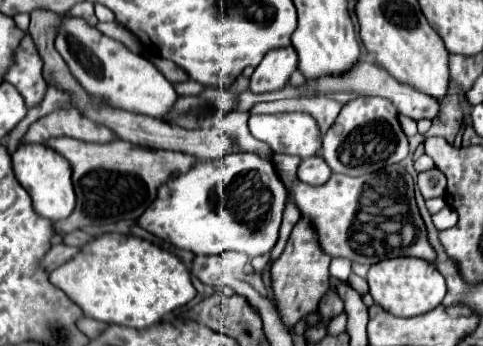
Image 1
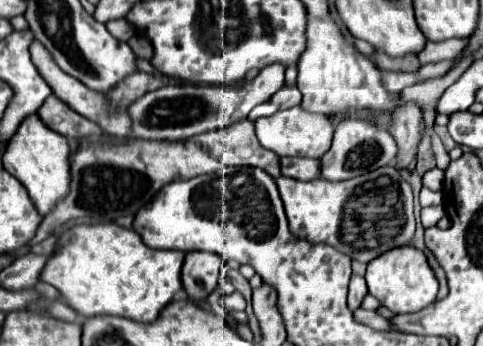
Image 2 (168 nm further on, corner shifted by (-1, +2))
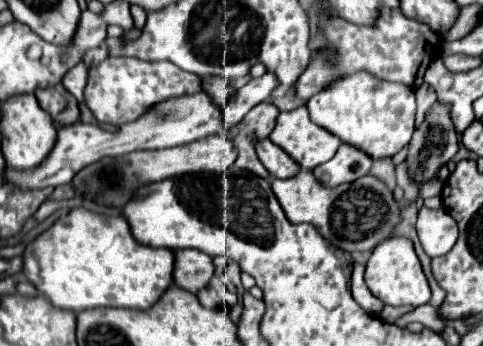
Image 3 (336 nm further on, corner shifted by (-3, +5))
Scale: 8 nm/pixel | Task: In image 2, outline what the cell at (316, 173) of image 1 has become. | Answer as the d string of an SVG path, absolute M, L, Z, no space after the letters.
M279 157L281 173L291 179L311 181L321 175L317 159L301 159L301 157Z

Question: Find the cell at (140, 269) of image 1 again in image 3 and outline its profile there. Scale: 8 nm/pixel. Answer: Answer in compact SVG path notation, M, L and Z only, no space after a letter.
M75 208L67 216L59 218L49 230L37 236L23 254L23 274L35 288L51 300L53 306L83 312L89 308L133 308L133 310L149 310L161 294L173 284L173 268L175 256L173 250L167 248L149 248L135 242L131 228L123 216L101 216L93 214L85 208Z

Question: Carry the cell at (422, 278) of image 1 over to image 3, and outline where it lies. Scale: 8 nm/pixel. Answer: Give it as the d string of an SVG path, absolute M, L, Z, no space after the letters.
M389 238L387 242L379 244L365 270L365 282L373 296L377 296L381 302L391 304L391 306L421 306L431 300L431 288L429 282L423 274L421 262L415 254L413 242L409 238Z

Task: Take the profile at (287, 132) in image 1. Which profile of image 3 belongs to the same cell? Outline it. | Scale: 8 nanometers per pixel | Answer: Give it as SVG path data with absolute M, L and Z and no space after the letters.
M295 108L291 112L279 112L269 140L273 144L281 146L305 170L313 170L317 164L331 160L333 154L337 152L339 144L341 144L341 140L337 136L331 136L331 132L327 132L325 128L319 128L315 122L311 122L307 108Z

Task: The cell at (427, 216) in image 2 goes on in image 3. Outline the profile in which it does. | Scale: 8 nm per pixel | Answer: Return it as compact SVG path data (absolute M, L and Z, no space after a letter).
M423 206L419 210L419 218L417 218L417 234L419 240L425 248L425 252L435 258L435 256L443 256L447 254L459 232L457 232L457 224L455 220L449 216L447 210L439 208L439 210L431 210L427 206Z

